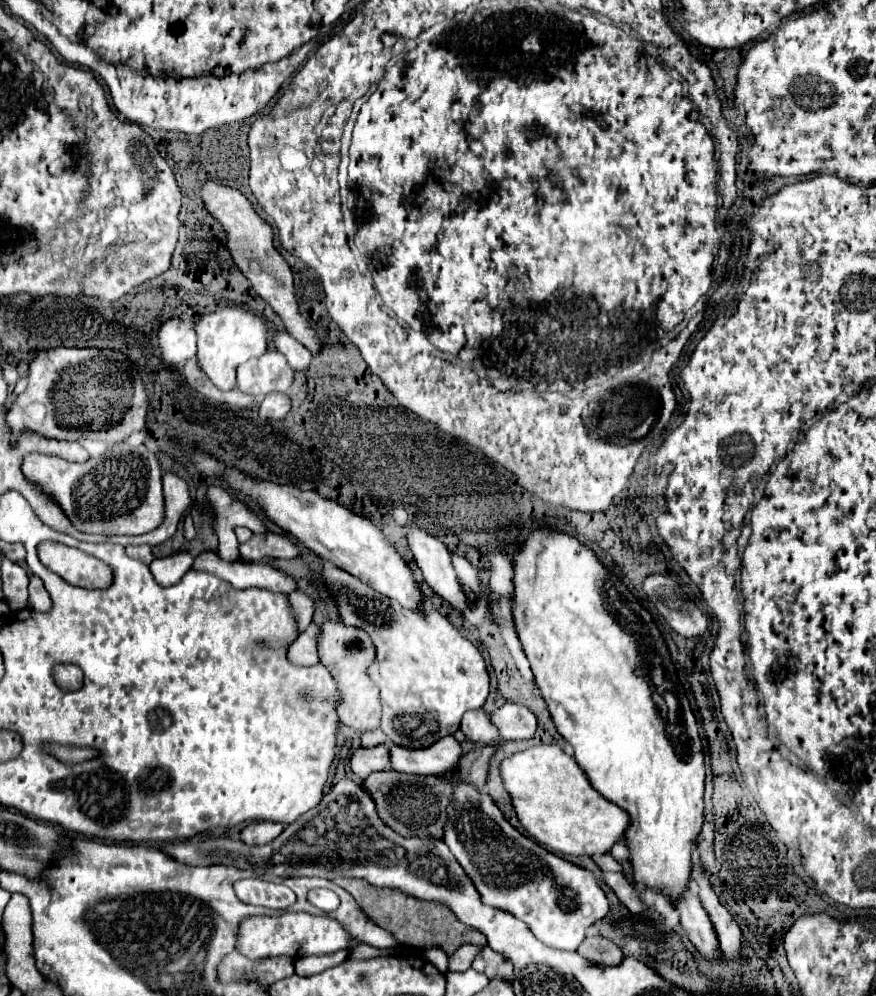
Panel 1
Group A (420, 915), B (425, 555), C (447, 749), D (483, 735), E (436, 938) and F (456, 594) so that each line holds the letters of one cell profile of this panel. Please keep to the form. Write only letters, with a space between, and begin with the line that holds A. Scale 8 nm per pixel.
A E
B F
C
D

